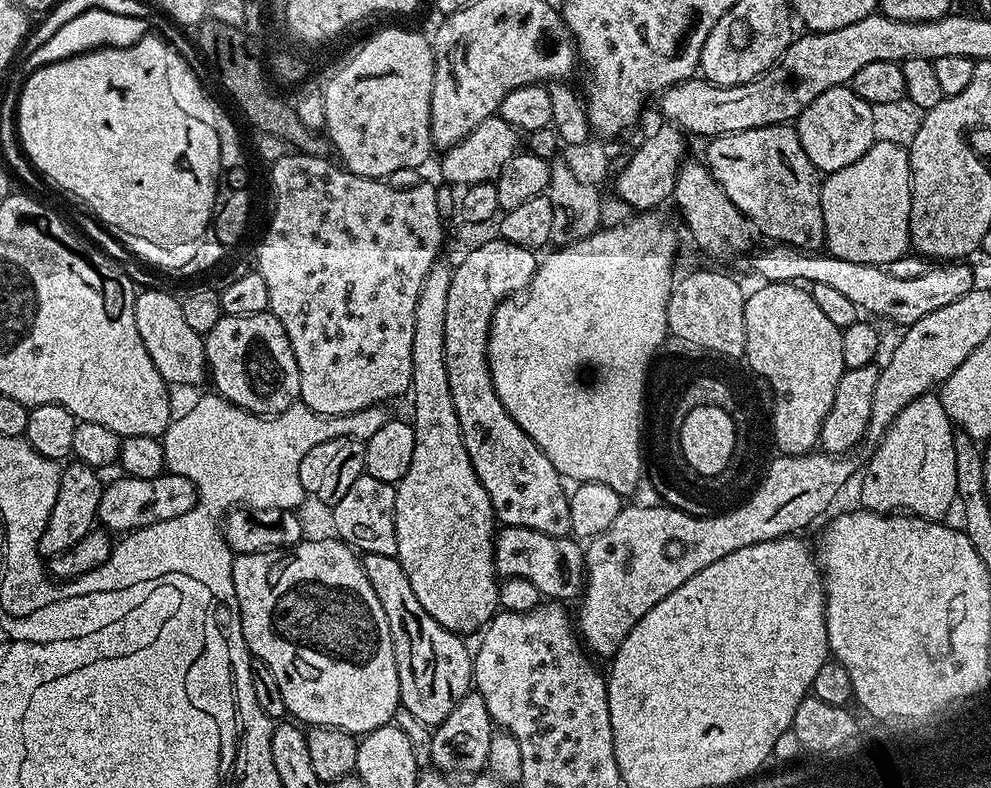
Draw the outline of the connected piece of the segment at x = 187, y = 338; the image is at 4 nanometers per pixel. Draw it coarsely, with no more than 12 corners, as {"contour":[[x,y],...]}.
{"contour":[[141,291],[134,322],[165,384],[208,376],[204,336],[179,299]]}

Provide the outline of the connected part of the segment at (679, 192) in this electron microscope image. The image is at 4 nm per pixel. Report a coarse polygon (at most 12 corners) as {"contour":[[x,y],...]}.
{"contour":[[681,163],[672,196],[716,260],[751,246],[748,217],[707,164]]}

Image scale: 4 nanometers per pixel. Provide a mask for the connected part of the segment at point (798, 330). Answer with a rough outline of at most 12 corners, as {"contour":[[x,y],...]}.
{"contour":[[799,283],[744,301],[772,436],[805,456],[846,370],[842,329]]}

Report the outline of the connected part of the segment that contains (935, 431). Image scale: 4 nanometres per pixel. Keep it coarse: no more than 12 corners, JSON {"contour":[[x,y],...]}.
{"contour":[[914,398],[871,449],[869,512],[943,521],[957,503],[952,419]]}

